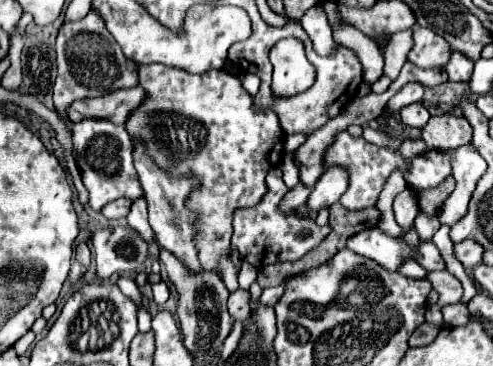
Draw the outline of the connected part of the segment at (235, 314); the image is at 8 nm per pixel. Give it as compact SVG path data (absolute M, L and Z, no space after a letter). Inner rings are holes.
M240 288L230 293L227 305L228 311L233 318L241 322L250 319L249 297L249 292Z

